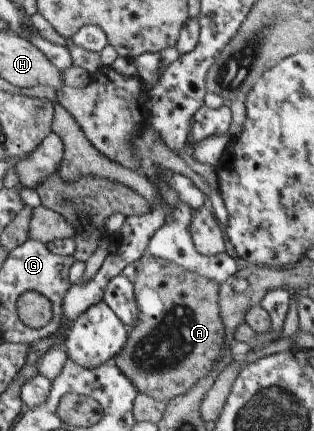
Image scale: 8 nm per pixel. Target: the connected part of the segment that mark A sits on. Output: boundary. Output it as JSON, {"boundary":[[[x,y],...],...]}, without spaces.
{"boundary":[[[147,252],[134,265],[133,283],[139,309],[138,323],[129,331],[127,342],[114,358],[113,364],[120,368],[139,393],[148,394],[155,400],[168,403],[195,386],[195,383],[212,369],[222,352],[224,331],[219,316],[220,284],[179,267],[178,264],[164,262]]]}

